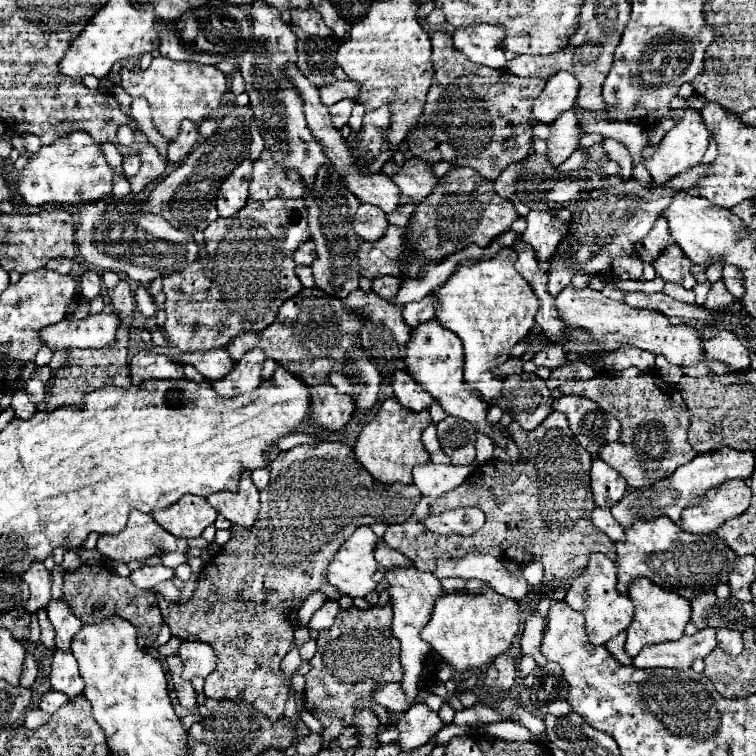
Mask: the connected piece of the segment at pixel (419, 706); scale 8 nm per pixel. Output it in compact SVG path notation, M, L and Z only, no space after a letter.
M414 703L396 723L396 727L400 727L398 743L402 743L402 751L414 751L432 735L436 735L444 723L436 711L428 709L424 703Z

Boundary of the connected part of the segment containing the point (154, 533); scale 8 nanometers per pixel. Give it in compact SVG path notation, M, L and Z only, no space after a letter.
M132 511L126 529L120 535L100 535L96 549L110 559L130 563L168 551L186 551L188 543L164 531L150 513Z

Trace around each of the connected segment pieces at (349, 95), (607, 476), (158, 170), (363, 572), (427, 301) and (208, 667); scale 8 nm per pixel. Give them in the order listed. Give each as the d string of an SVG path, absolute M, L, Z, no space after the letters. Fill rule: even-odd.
M334 81L328 85L320 85L320 101L330 107L342 99L356 99L358 97L358 83L350 83L350 81Z
M594 457L592 461L590 479L592 479L594 503L598 507L612 507L624 497L628 487L624 477L618 471L614 471L610 465L606 465L600 457Z
M134 131L136 133L136 139L130 147L120 147L120 151L126 155L126 153L140 153L142 155L142 167L140 171L130 177L130 187L132 187L132 193L140 193L142 189L146 189L146 185L150 185L152 181L160 179L166 171L166 163L162 161L162 157L158 155L156 147L146 139L146 135L142 131Z
M368 525L358 527L328 563L328 583L350 597L364 597L368 591L376 589L372 577L378 571L378 563L374 563L374 545L378 541L382 539L376 537Z
M432 295L424 297L418 303L406 303L404 311L402 311L402 317L404 317L404 323L408 327L418 327L420 323L426 323L426 321L434 319L434 301L432 301Z
M184 641L178 655L184 663L182 679L186 679L186 681L190 681L194 677L206 679L216 667L214 649L206 643L200 643L200 641Z

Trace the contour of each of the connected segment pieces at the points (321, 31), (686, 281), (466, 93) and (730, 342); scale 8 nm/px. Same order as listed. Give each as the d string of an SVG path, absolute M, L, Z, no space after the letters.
M314 7L304 9L304 11L302 9L292 9L290 13L292 13L290 23L300 27L306 35L316 35L316 37L322 37L322 39L328 39L328 37L334 35L332 29L322 23L322 17L318 15L318 11Z
M674 243L662 249L662 253L654 259L652 267L656 275L662 277L664 281L678 283L684 289L692 289L696 285L696 277L690 273L692 269L690 259L686 259L686 255L682 255L682 249Z
M432 33L432 67L436 71L416 131L406 135L408 149L426 163L446 161L456 167L472 167L484 179L494 181L510 165L530 153L530 111L544 81L522 79L504 69L488 69L472 63L454 49L448 33Z
M720 331L718 337L704 343L706 359L722 363L728 371L746 371L750 367L750 351L732 331Z

